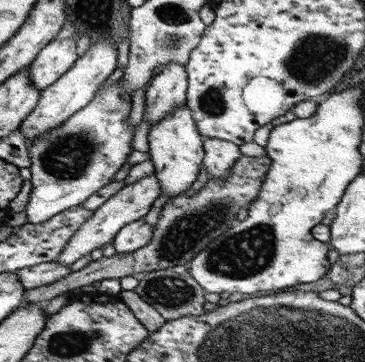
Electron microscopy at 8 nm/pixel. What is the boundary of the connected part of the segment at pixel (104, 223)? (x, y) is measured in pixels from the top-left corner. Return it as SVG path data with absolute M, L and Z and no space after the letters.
M154 172L130 183L130 185L125 185L116 191L112 197L106 199L100 207L97 207L84 223L81 223L76 233L72 235L67 245L57 255L55 262L63 266L70 266L82 255L89 254L92 249L105 247L108 243L110 244L116 232L123 225L143 218L148 213L152 203L154 203L154 199L158 196L160 196L160 189L158 189L157 177Z

